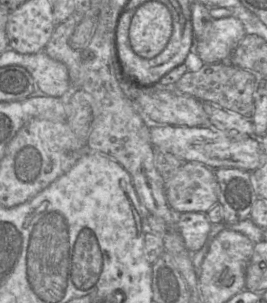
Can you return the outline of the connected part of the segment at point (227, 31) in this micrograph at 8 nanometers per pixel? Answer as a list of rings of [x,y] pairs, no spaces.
[[[234,16],[212,19],[206,24],[202,34],[196,37],[194,51],[204,64],[226,62],[246,33],[242,22]]]

